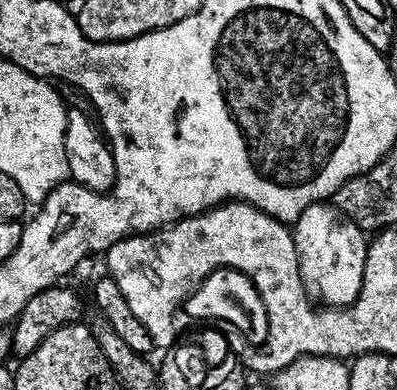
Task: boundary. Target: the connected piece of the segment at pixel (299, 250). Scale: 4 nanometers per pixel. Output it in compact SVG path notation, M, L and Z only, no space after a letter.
M314 202L305 208L293 224L293 233L301 280L308 295L327 308L352 306L361 292L365 276L368 235L327 202Z

